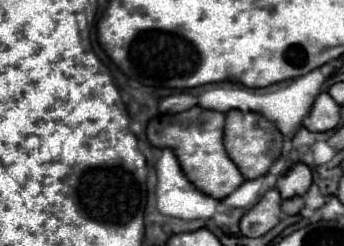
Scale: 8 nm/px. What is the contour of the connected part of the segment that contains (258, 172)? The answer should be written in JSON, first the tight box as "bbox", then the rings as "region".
{"bbox":[224,110,282,180],"region":[[[230,110],[226,114],[226,128],[224,128],[224,146],[228,156],[234,160],[238,170],[246,180],[260,178],[268,172],[270,164],[280,158],[282,152],[282,134],[270,120],[266,120],[262,114],[256,112],[240,112],[240,110]]]}

